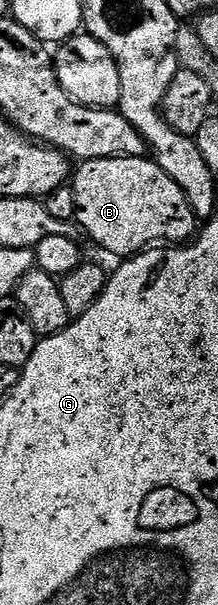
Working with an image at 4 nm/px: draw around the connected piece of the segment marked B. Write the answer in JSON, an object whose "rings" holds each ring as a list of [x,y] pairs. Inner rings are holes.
{"rings":[[[117,155],[111,159],[87,159],[73,172],[77,226],[90,234],[94,243],[118,257],[137,255],[163,241],[186,241],[195,234],[196,216],[188,197],[160,169],[153,158]]]}

